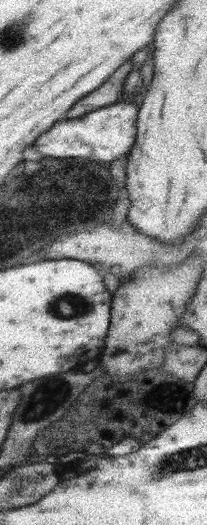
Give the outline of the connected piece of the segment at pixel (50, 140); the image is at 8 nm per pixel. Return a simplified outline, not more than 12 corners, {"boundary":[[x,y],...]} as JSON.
{"boundary":[[118,101],[60,119],[31,147],[110,163],[134,144],[137,108]]}

